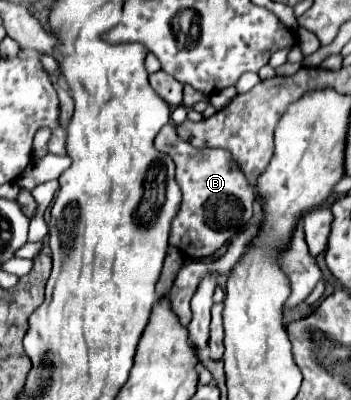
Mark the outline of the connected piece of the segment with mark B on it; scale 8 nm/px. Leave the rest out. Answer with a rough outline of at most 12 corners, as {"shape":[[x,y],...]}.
{"shape":[[168,123],[182,201],[170,239],[188,259],[240,233],[254,189],[224,149],[196,151]]}

